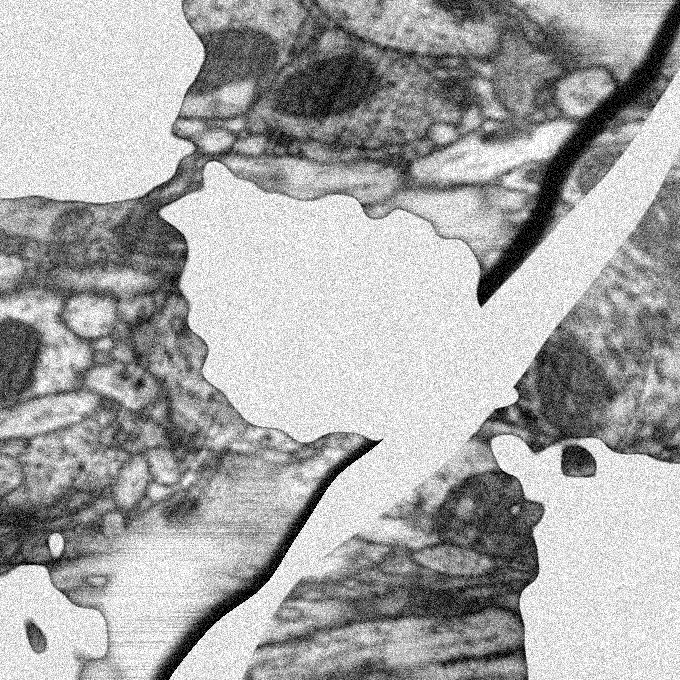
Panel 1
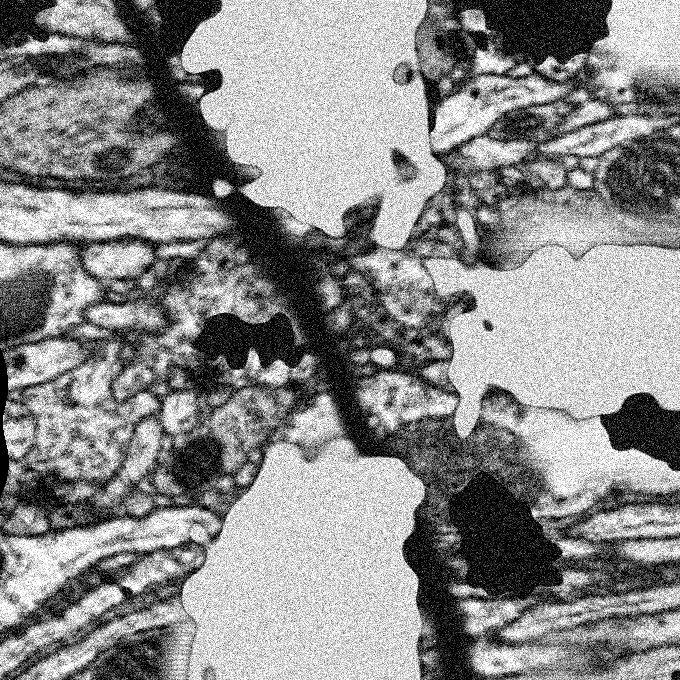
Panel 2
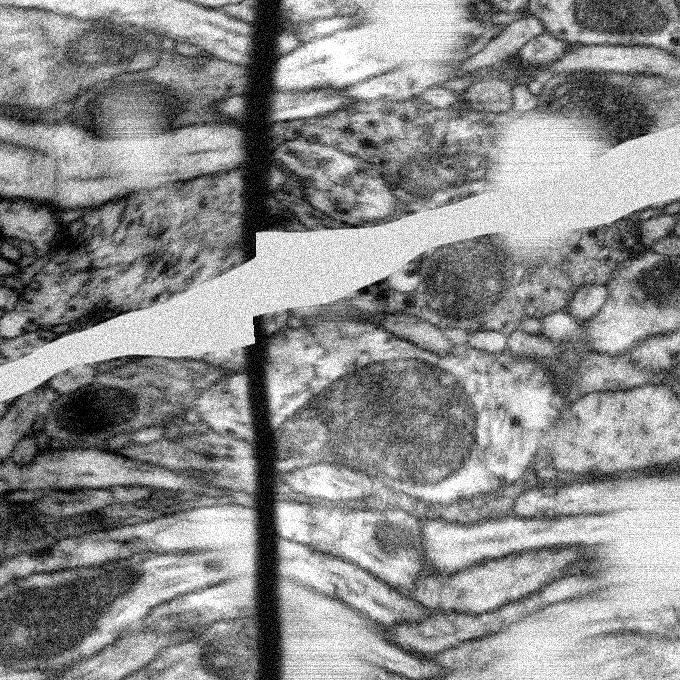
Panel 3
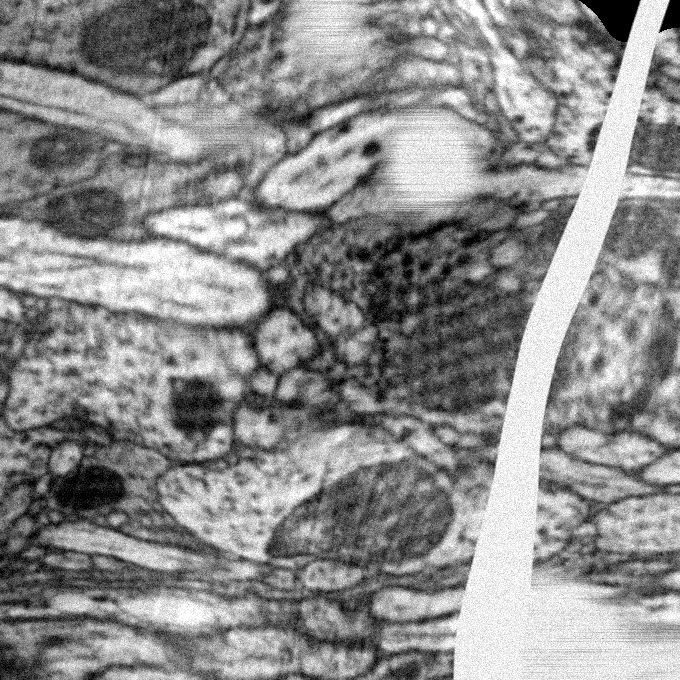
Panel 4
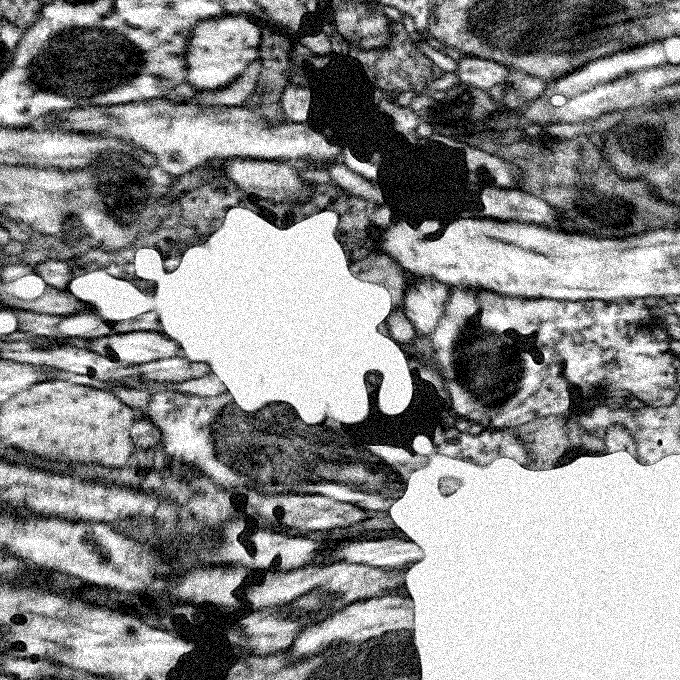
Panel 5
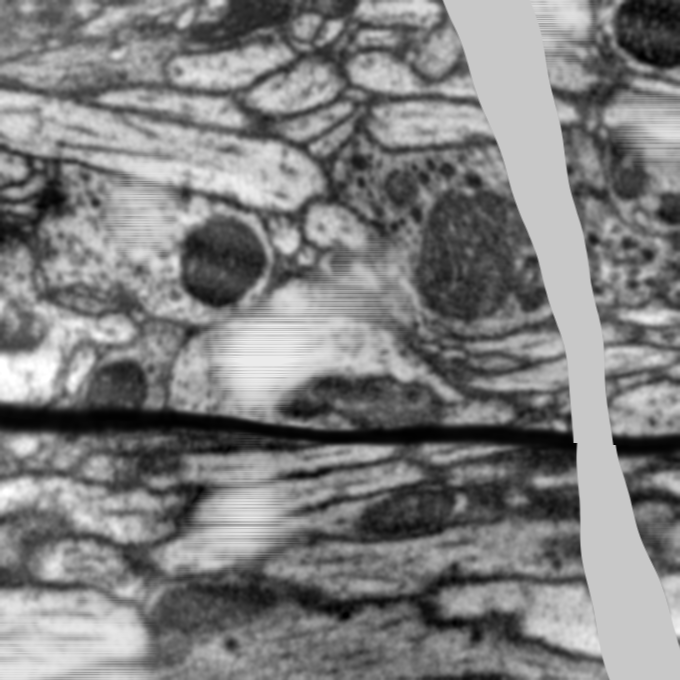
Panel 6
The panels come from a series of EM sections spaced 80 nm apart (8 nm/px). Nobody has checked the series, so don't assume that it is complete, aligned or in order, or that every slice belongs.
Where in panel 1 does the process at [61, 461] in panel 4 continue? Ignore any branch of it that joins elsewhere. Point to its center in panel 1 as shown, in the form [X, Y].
[164, 463]

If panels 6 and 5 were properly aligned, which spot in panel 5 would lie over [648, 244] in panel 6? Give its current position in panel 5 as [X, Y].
[108, 264]

